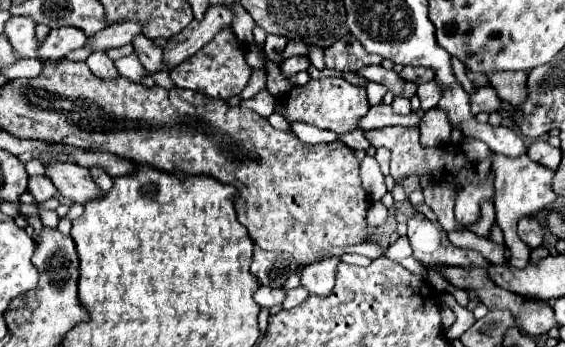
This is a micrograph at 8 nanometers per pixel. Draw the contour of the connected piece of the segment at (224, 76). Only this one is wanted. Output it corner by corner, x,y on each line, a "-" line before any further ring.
230,29
220,31
208,45
202,47
202,51
198,51
196,55
184,59
170,73
172,81
176,83
176,87
194,89
194,91
206,93
208,97
216,97
216,99
230,99
234,95
240,95
242,89
248,85
250,75
252,75
252,69
244,61
242,43
236,39
236,35

